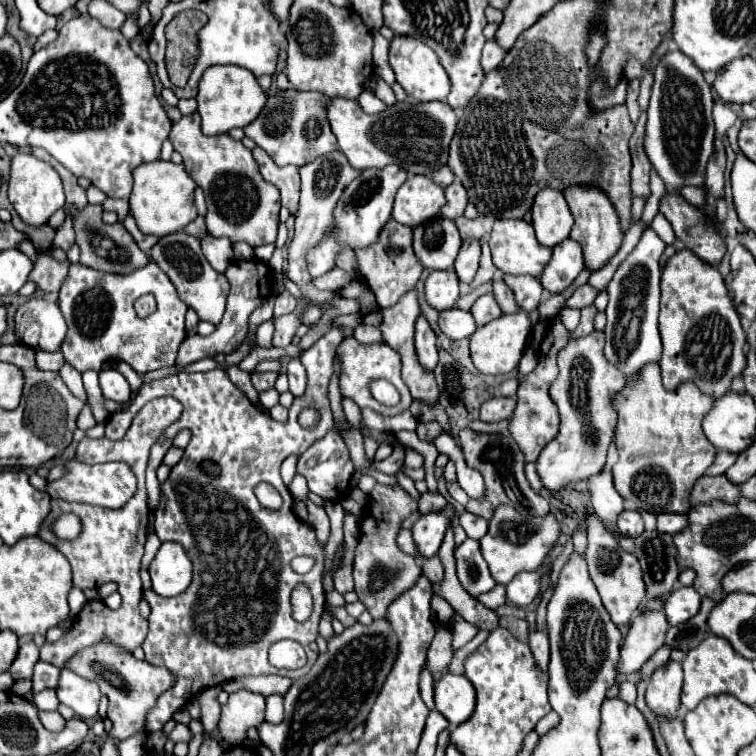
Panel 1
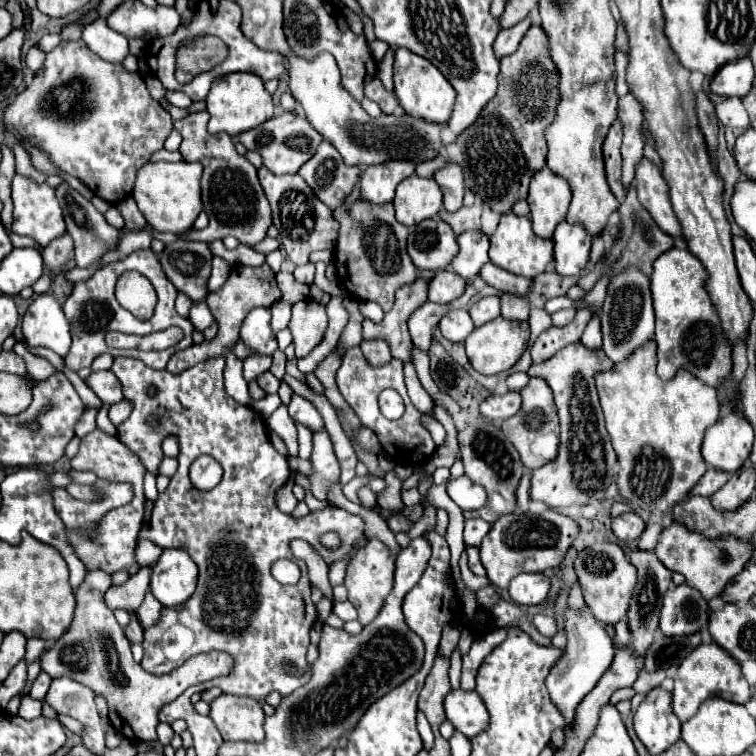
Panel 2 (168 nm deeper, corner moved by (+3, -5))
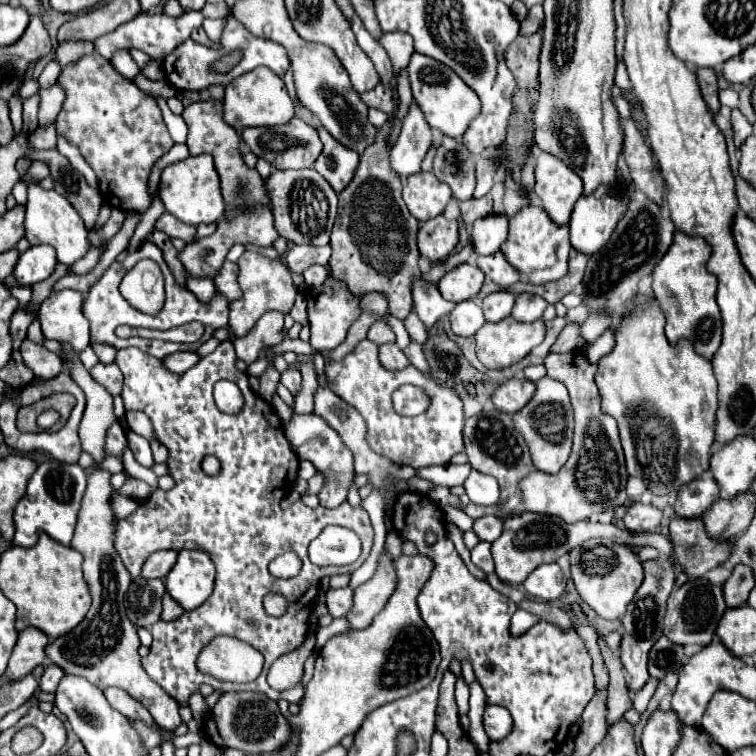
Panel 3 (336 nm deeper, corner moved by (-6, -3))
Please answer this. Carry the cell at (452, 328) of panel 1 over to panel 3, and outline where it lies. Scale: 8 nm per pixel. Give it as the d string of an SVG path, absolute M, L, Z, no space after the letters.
M473 299L457 303L449 313L449 319L451 319L453 333L461 337L473 337L485 325L481 303Z

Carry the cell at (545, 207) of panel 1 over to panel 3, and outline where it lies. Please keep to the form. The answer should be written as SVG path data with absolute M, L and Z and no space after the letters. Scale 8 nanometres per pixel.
M539 153L535 161L535 193L543 209L557 225L567 225L575 201L583 193L583 181L559 157Z

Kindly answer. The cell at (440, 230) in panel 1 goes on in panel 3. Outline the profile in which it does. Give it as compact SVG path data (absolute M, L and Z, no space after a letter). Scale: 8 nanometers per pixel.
M445 215L433 217L419 227L419 251L433 263L443 261L451 255L459 241L457 219L447 219Z

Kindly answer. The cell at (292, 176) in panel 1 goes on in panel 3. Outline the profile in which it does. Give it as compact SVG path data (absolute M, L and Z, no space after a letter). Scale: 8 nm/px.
M315 169L273 171L265 181L265 191L271 199L275 229L291 243L327 245L333 221L337 217L337 193Z

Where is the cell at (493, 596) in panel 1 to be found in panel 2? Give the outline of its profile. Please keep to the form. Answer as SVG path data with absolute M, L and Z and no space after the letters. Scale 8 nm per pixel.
M462 553L462 557L460 557L460 571L462 571L464 587L466 587L468 591L472 591L472 593L478 593L482 587L490 585L488 577L476 577L476 575L468 569L468 565L466 565L466 553Z

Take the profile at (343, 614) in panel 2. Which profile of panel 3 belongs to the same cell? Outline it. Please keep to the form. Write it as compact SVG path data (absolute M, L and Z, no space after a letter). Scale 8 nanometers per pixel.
M329 589L327 591L327 609L331 617L345 617L353 607L353 589Z

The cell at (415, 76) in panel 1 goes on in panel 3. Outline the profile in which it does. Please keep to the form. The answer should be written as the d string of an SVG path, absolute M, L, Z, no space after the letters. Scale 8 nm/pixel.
M415 53L411 57L411 63L407 69L409 69L411 89L413 89L413 99L417 101L417 105L425 113L427 123L433 129L443 131L447 137L459 139L467 131L471 121L479 115L481 101L479 101L477 93L473 89L469 89L455 71L451 71L447 65L435 61L427 55Z

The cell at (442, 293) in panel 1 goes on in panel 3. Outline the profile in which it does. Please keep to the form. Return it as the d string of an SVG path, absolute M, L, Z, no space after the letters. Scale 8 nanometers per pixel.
M463 263L449 271L441 281L439 281L439 291L447 301L459 303L477 297L479 289L483 287L485 275L475 263Z

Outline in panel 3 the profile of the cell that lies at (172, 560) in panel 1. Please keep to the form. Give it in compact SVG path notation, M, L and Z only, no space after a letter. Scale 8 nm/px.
M181 551L175 567L165 577L167 593L187 611L199 607L213 593L215 567L203 551Z

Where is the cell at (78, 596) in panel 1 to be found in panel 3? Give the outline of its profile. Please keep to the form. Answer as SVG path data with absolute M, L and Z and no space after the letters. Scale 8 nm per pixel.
M43 461L27 485L25 497L15 507L15 537L13 543L21 547L33 547L39 539L39 531L45 531L51 539L69 545L81 497L85 493L85 471L79 465L67 465L59 461Z

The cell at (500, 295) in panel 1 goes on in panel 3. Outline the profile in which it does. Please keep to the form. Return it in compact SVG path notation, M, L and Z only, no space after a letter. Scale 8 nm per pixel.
M521 293L521 295L517 295L517 301L515 301L515 307L513 307L513 313L511 315L517 321L531 323L535 319L541 319L545 307L547 307L547 301L543 297Z

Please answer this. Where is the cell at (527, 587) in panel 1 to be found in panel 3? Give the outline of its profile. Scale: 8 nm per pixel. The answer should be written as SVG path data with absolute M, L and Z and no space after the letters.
M557 563L539 565L523 583L527 595L541 601L555 601L563 595L567 585L567 577L561 573Z

